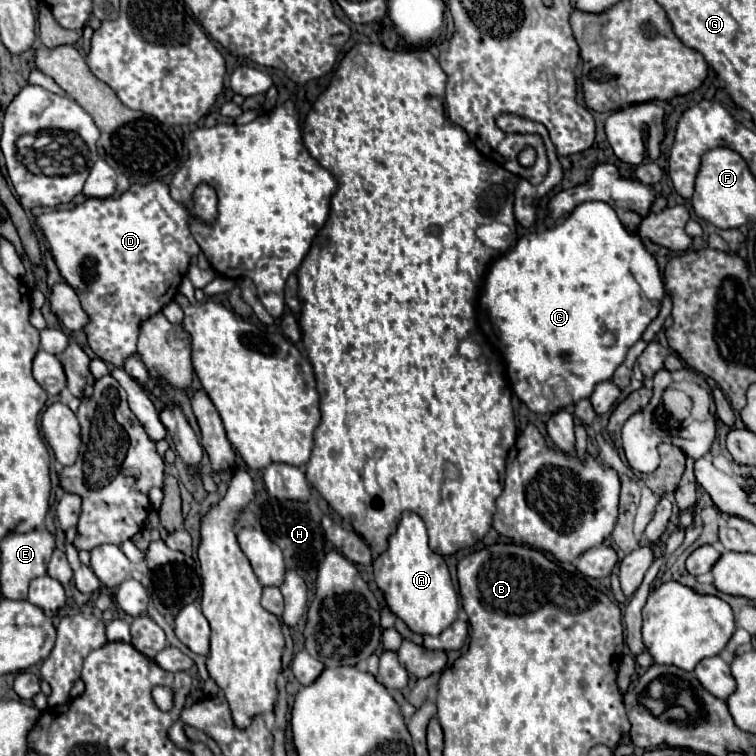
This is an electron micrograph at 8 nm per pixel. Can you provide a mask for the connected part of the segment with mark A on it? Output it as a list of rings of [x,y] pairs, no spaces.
[[[404,512],[398,530],[390,536],[390,546],[374,560],[374,580],[388,608],[416,634],[440,634],[458,618],[458,594],[452,586],[444,558],[430,550],[422,518]]]

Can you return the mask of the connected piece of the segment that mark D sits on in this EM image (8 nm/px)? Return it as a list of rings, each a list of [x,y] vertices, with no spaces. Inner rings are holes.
[[[160,180],[146,186],[132,184],[124,194],[104,200],[88,198],[70,210],[36,216],[60,276],[80,298],[82,310],[88,316],[84,334],[100,360],[122,368],[124,360],[136,354],[140,316],[150,316],[150,310],[162,310],[166,302],[176,298],[190,258],[200,252],[188,228],[192,216],[213,224],[216,192],[200,184],[194,194],[194,208],[186,210],[180,202],[172,200],[168,186]]]

